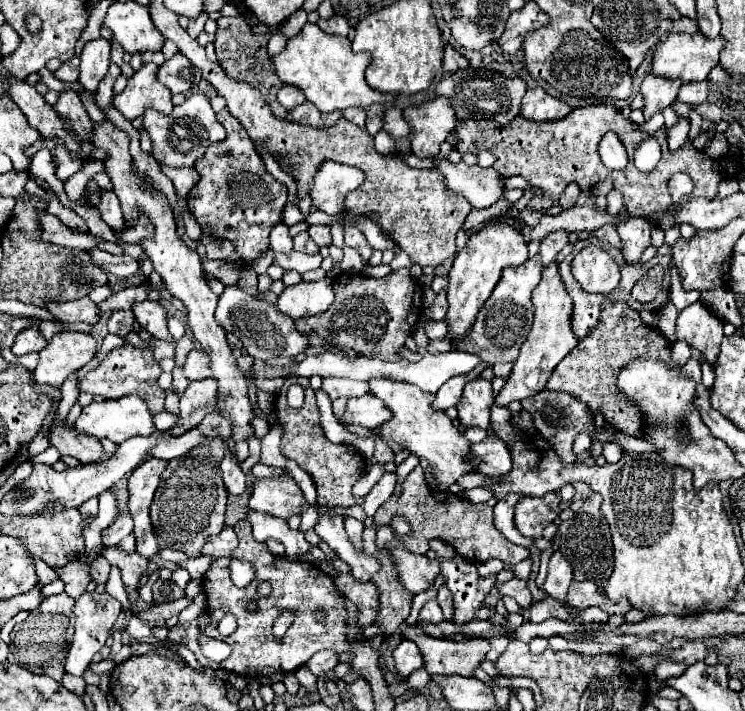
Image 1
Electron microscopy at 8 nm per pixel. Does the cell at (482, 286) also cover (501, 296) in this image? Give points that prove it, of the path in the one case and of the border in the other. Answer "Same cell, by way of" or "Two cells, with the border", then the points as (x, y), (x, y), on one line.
Two cells, with the border (473, 326), (480, 309), (482, 309), (488, 297), (492, 294), (494, 287), (498, 284), (502, 271), (506, 267), (518, 266), (523, 263)

